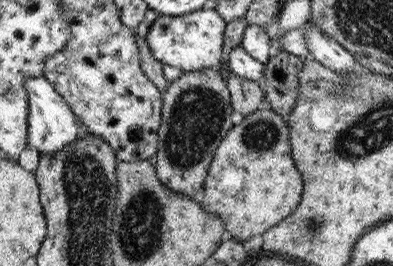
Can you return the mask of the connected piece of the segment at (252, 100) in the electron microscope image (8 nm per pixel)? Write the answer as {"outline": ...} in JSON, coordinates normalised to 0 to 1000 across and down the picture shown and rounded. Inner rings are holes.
{"outline":[[[583,271],[583,323],[593,368],[595,414],[613,432],[634,432],[654,417],[654,398],[669,380],[669,323],[651,305],[634,305]]]}

